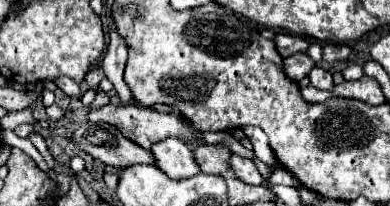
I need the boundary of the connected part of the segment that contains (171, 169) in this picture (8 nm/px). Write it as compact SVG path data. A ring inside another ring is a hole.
M167 139L167 143L163 145L161 141L155 143L151 147L151 153L157 159L157 167L165 171L171 179L187 179L201 171L193 157L193 151L177 139Z

